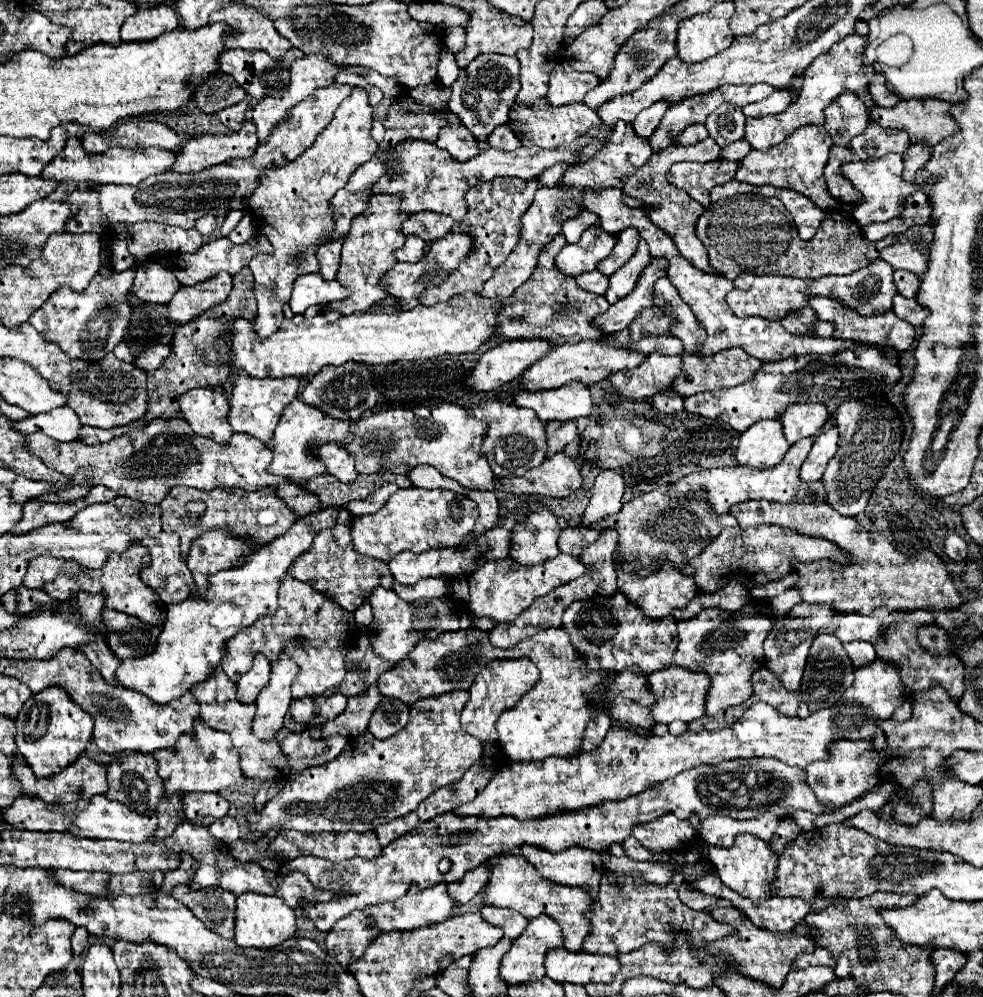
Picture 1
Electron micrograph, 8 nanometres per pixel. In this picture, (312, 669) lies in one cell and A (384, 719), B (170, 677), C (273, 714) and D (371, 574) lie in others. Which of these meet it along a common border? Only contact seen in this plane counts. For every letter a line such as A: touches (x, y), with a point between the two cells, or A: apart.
A: apart
B: touches (236, 633)
C: touches (296, 666)
D: touches (320, 592)

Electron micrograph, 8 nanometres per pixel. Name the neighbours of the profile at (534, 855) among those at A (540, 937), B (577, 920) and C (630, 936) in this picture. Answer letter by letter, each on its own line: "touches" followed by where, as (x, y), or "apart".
A: apart
B: touches (551, 880)
C: touches (599, 884)

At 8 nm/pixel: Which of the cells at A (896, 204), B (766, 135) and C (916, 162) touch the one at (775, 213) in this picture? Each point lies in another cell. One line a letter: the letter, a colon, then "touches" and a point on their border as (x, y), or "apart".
A: touches (856, 221)
B: apart
C: apart

